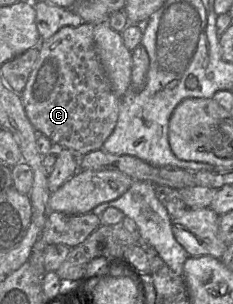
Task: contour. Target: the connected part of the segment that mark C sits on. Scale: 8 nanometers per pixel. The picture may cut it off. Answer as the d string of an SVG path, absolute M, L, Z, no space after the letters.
M93 25L63 27L38 45L39 55L21 99L27 118L38 132L51 140L56 149L67 148L78 156L102 149L112 133L119 113L120 99L113 93L96 51Z

